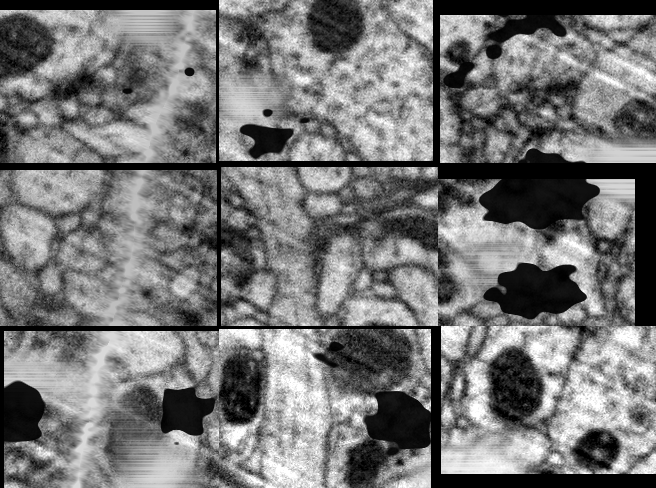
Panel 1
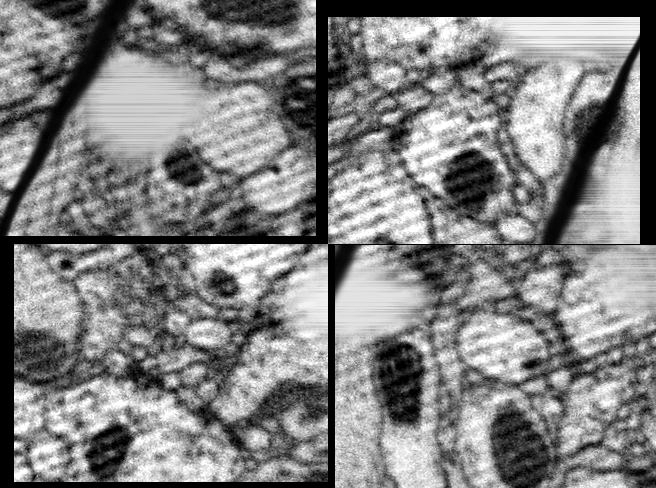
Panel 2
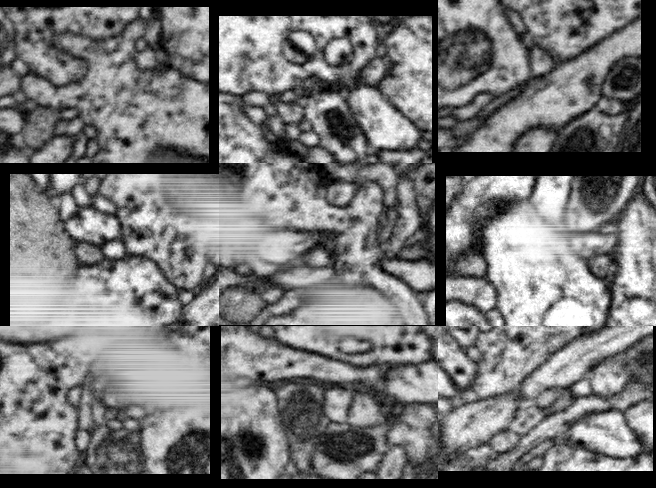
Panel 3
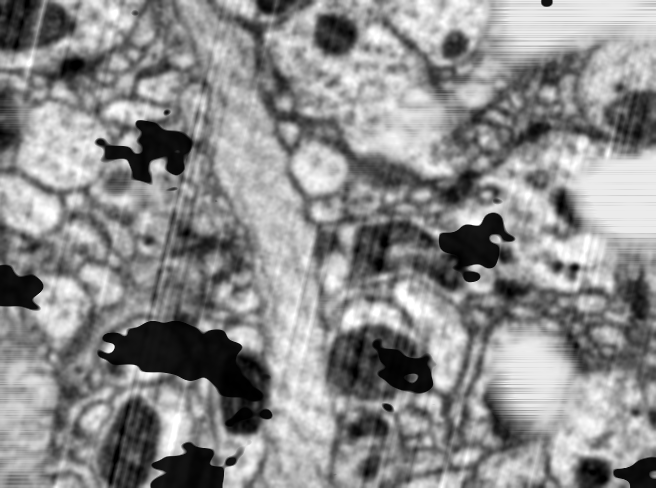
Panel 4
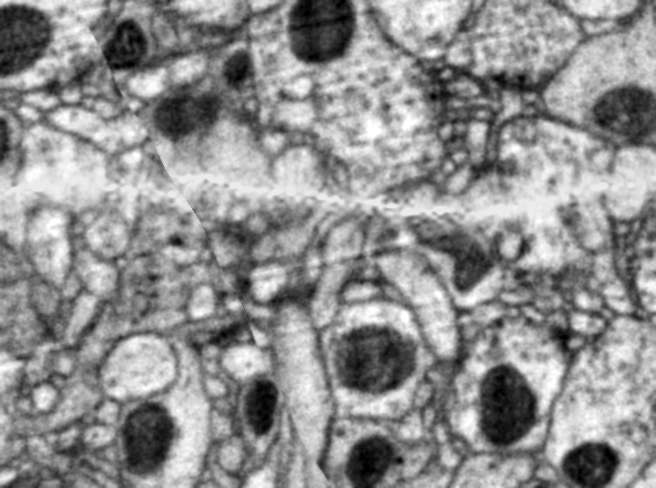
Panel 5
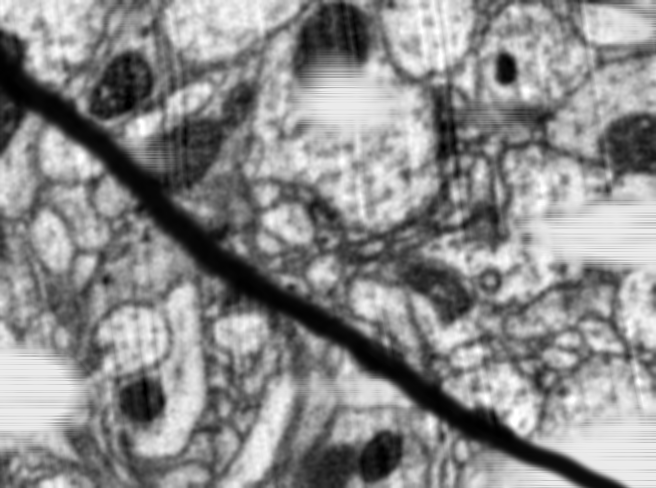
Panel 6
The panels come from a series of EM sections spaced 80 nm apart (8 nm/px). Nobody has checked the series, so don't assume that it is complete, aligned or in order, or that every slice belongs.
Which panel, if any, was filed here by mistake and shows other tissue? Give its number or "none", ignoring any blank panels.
3

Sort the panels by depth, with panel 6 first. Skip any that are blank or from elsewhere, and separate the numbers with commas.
6, 5, 1, 4, 2

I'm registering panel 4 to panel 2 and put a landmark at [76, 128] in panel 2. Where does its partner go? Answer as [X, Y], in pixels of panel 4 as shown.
[218, 144]

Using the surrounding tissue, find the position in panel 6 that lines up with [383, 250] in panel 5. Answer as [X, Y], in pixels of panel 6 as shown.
[360, 291]

